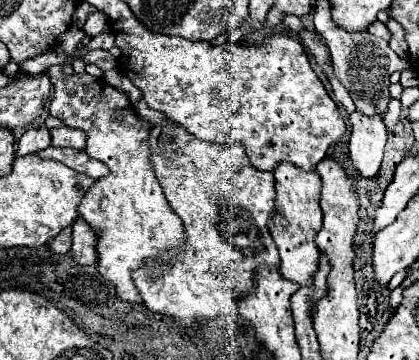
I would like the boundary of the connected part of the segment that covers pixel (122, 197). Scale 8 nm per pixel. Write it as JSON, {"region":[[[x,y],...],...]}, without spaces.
{"region":[[[51,66],[47,70],[51,84],[53,84],[53,98],[49,112],[51,116],[59,118],[65,126],[71,128],[81,128],[87,134],[87,144],[85,152],[97,160],[101,160],[105,166],[109,166],[109,174],[95,180],[95,184],[89,188],[89,192],[83,196],[79,204],[79,214],[85,218],[89,226],[95,228],[97,234],[97,252],[99,252],[99,274],[113,282],[117,286],[117,294],[121,300],[127,302],[141,302],[135,284],[131,282],[131,272],[135,268],[141,268],[147,264],[147,258],[155,258],[183,242],[183,224],[179,216],[171,210],[171,206],[165,200],[165,194],[157,182],[155,170],[149,162],[151,150],[147,144],[149,138],[149,126],[145,120],[135,112],[133,104],[129,102],[127,94],[119,92],[117,88],[109,86],[103,78],[89,76],[87,72],[83,74],[65,74],[63,66]]]}

